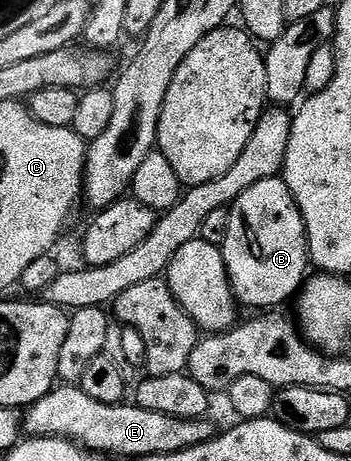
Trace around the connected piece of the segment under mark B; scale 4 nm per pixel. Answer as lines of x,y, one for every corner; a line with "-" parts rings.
279,176
260,180
260,184
252,184
252,188
245,190
229,207
229,212
228,236
220,249
235,298
243,307
251,306
254,312
269,311
266,310
269,306
282,306
289,298
291,301
308,277
306,266
311,265
311,260
306,225
286,179

